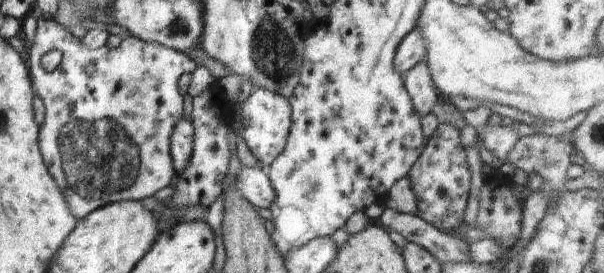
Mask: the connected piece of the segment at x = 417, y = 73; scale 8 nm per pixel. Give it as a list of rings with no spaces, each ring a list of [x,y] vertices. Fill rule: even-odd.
[[[420,61],[410,71],[402,74],[404,87],[410,95],[414,110],[421,117],[433,113],[432,109],[438,103],[438,91],[432,82],[431,71],[428,70],[427,61]]]

